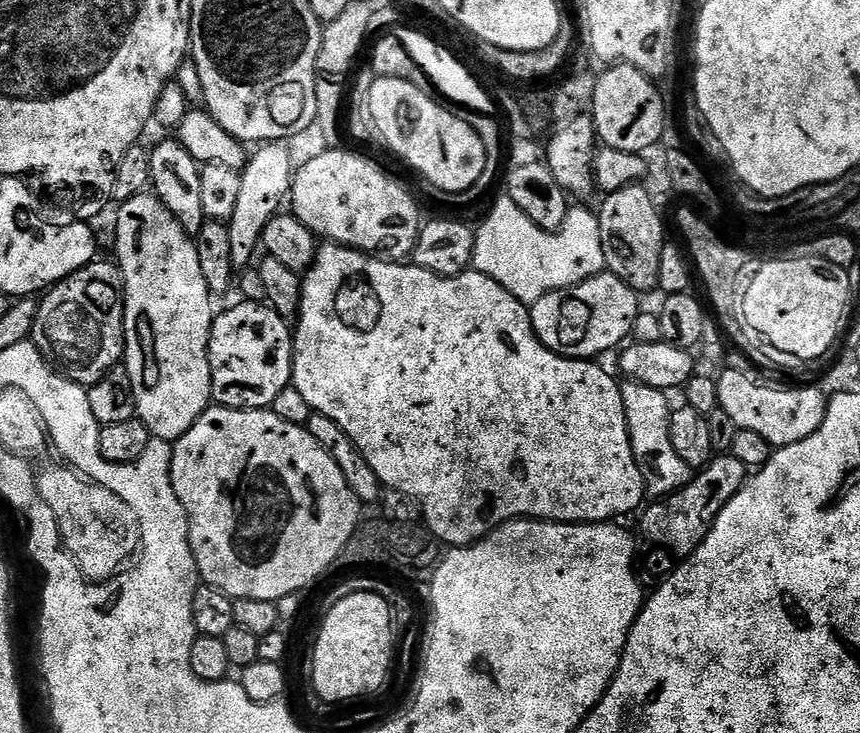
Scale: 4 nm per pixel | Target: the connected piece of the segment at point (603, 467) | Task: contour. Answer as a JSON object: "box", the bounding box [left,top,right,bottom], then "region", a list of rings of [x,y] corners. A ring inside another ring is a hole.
{"box":[291,242,646,546],"region":[[[328,242],[328,243],[325,243],[325,244],[324,244],[324,245],[323,245],[323,246],[320,246],[320,247],[317,247],[317,250],[316,250],[316,254],[315,254],[315,257],[314,257],[314,259],[313,259],[313,261],[312,261],[312,267],[311,267],[311,268],[309,268],[309,269],[308,269],[308,271],[307,271],[307,272],[305,272],[305,273],[303,273],[303,276],[302,276],[302,298],[301,298],[301,299],[300,299],[300,315],[299,315],[299,316],[297,316],[297,317],[296,317],[296,319],[295,319],[295,321],[294,321],[294,335],[293,335],[293,338],[292,338],[292,383],[291,383],[291,387],[294,387],[294,388],[296,388],[296,389],[297,389],[297,390],[298,390],[298,394],[302,394],[302,398],[306,398],[306,402],[310,402],[310,406],[311,406],[311,407],[312,407],[312,411],[313,411],[313,412],[317,412],[317,413],[318,413],[318,414],[326,414],[326,418],[331,418],[331,419],[332,419],[332,421],[334,421],[334,422],[338,422],[338,426],[342,426],[342,430],[346,430],[346,438],[350,438],[350,439],[351,439],[351,440],[352,440],[352,441],[353,441],[353,442],[354,442],[354,446],[355,446],[355,447],[356,447],[356,449],[357,449],[357,450],[358,450],[358,451],[360,451],[360,453],[362,453],[362,454],[363,454],[363,456],[364,456],[364,457],[365,457],[365,458],[366,458],[366,462],[370,462],[370,470],[374,470],[374,474],[378,474],[378,478],[379,478],[379,479],[380,479],[380,482],[381,482],[381,485],[383,485],[383,487],[384,487],[384,488],[385,488],[385,489],[388,489],[388,490],[391,490],[391,491],[394,491],[394,492],[401,492],[401,493],[402,493],[402,494],[406,494],[406,495],[407,495],[407,496],[409,496],[409,497],[410,497],[410,498],[414,498],[414,499],[415,499],[415,500],[416,500],[416,503],[417,503],[417,504],[419,504],[419,505],[420,505],[420,507],[421,507],[421,509],[422,509],[422,520],[423,520],[423,523],[424,523],[424,524],[425,524],[425,525],[426,525],[426,527],[427,527],[427,529],[428,529],[428,531],[430,531],[430,532],[432,532],[432,533],[434,533],[434,535],[436,535],[436,539],[437,539],[437,540],[439,540],[439,541],[441,541],[441,542],[443,542],[443,543],[444,543],[444,544],[445,544],[445,545],[448,545],[448,546],[467,546],[467,545],[469,545],[469,544],[474,544],[474,543],[476,543],[476,541],[478,541],[478,540],[482,540],[482,539],[484,539],[484,537],[485,537],[485,536],[489,536],[489,535],[490,535],[490,534],[491,534],[491,533],[492,533],[492,532],[494,532],[494,531],[496,531],[496,529],[497,529],[497,528],[499,528],[499,527],[500,527],[500,525],[502,525],[502,524],[507,524],[507,523],[509,523],[509,522],[511,522],[511,521],[514,521],[514,520],[546,520],[546,521],[549,521],[549,522],[551,522],[551,523],[553,523],[553,524],[598,524],[598,523],[601,523],[601,522],[612,522],[612,521],[615,521],[615,520],[616,520],[616,519],[617,519],[617,518],[620,518],[620,517],[616,517],[616,516],[628,516],[628,515],[630,515],[630,514],[631,514],[631,512],[632,512],[632,511],[634,511],[634,510],[635,510],[635,508],[636,508],[636,507],[638,507],[638,508],[637,508],[637,509],[639,509],[639,508],[640,508],[640,507],[641,507],[641,505],[643,505],[643,504],[644,504],[644,503],[645,503],[645,500],[646,500],[646,489],[645,489],[645,487],[644,487],[644,479],[643,479],[643,478],[642,478],[642,470],[638,470],[638,462],[637,462],[637,461],[636,461],[636,459],[635,459],[635,458],[634,458],[634,450],[633,450],[633,449],[632,449],[632,447],[631,447],[631,446],[630,446],[630,434],[629,434],[629,433],[628,433],[628,423],[627,423],[627,422],[626,422],[626,406],[625,406],[625,405],[624,405],[624,403],[623,403],[623,402],[622,402],[622,394],[621,394],[621,393],[620,393],[620,386],[621,386],[621,381],[620,381],[620,380],[619,380],[619,379],[617,379],[617,377],[616,377],[616,376],[615,376],[615,375],[613,375],[613,376],[614,376],[614,377],[612,377],[612,376],[611,376],[611,374],[610,374],[610,373],[608,373],[608,372],[607,372],[607,370],[606,370],[606,369],[604,369],[604,368],[599,368],[599,366],[598,366],[598,365],[596,365],[596,364],[599,364],[599,363],[596,363],[596,362],[593,362],[593,361],[592,361],[592,360],[573,360],[573,359],[571,359],[571,358],[569,358],[569,357],[566,357],[566,356],[559,356],[559,354],[557,354],[557,352],[551,352],[551,351],[550,351],[550,349],[549,349],[549,348],[548,348],[548,347],[547,347],[547,346],[546,346],[546,345],[544,345],[544,343],[542,343],[542,342],[541,342],[541,340],[539,340],[539,339],[538,339],[538,337],[537,337],[537,336],[536,336],[536,331],[535,331],[535,330],[533,330],[533,329],[532,329],[532,314],[531,314],[531,311],[530,311],[530,308],[529,308],[529,305],[527,305],[527,304],[524,304],[524,303],[523,303],[523,302],[522,302],[522,301],[521,301],[521,300],[519,300],[519,299],[518,299],[518,298],[514,298],[514,294],[510,294],[510,293],[509,293],[509,292],[507,292],[507,291],[506,291],[506,289],[505,289],[505,288],[503,288],[503,287],[502,287],[502,286],[498,286],[498,282],[494,282],[494,278],[490,278],[490,277],[489,277],[489,276],[487,276],[487,275],[486,275],[486,274],[482,274],[482,273],[481,273],[481,272],[477,272],[477,271],[475,271],[475,270],[469,270],[469,271],[466,271],[466,272],[463,272],[463,274],[462,274],[462,275],[461,275],[461,276],[439,276],[439,275],[438,275],[438,274],[434,274],[434,273],[433,273],[433,272],[431,272],[431,271],[430,271],[430,270],[426,270],[426,269],[425,269],[425,268],[420,268],[420,267],[419,267],[419,266],[417,266],[417,265],[416,265],[416,264],[415,264],[415,263],[414,263],[414,262],[393,262],[393,261],[391,261],[391,260],[381,260],[381,259],[380,259],[380,257],[379,257],[379,256],[377,256],[377,255],[375,255],[375,254],[369,254],[369,253],[367,253],[367,252],[360,252],[360,251],[359,251],[359,250],[358,250],[358,249],[356,249],[356,248],[347,248],[347,247],[346,247],[346,245],[345,245],[345,244],[333,244],[333,243],[331,243],[331,242]]]}

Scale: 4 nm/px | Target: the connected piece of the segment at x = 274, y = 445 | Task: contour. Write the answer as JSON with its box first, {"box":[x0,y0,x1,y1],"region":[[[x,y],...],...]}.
{"box":[172,407,362,601],"region":[[[208,407],[198,418],[198,422],[194,422],[194,426],[190,426],[190,430],[186,430],[186,434],[182,434],[182,438],[175,441],[172,450],[172,485],[174,494],[178,494],[178,502],[182,502],[186,510],[188,541],[192,547],[194,562],[200,571],[201,581],[207,587],[222,590],[233,600],[262,598],[277,601],[286,594],[303,593],[304,588],[310,587],[331,564],[335,565],[339,561],[346,542],[350,542],[350,538],[362,524],[362,505],[350,490],[346,478],[342,478],[338,462],[334,462],[334,458],[330,458],[330,454],[322,450],[322,446],[308,433],[305,425],[286,422],[283,418],[278,418],[278,414],[263,408]]]}

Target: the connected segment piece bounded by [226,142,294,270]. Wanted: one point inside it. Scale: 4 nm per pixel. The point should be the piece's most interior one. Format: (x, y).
(267, 176)

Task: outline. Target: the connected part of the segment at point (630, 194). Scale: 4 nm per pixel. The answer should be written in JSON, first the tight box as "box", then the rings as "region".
{"box":[598,182,666,294],"region":[[[637,182],[628,184],[617,192],[609,192],[603,197],[604,205],[598,208],[603,267],[622,278],[622,282],[626,282],[626,286],[630,286],[637,294],[655,293],[659,289],[658,262],[666,243],[664,220],[660,217],[659,210],[652,205],[652,196],[644,186]]]}

